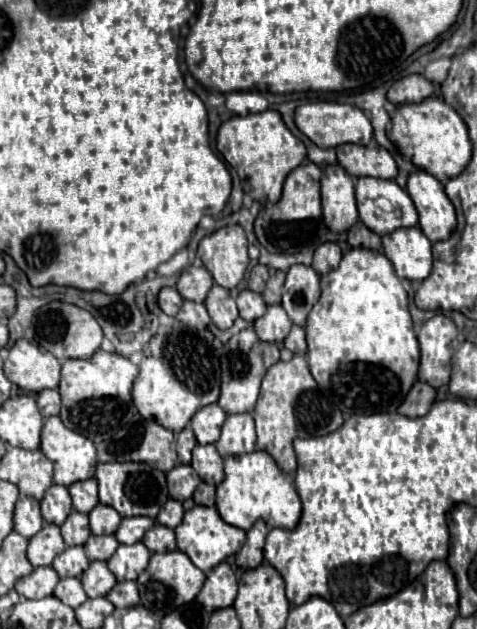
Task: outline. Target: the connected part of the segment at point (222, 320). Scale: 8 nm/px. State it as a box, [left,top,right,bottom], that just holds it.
[205,284,237,330]

